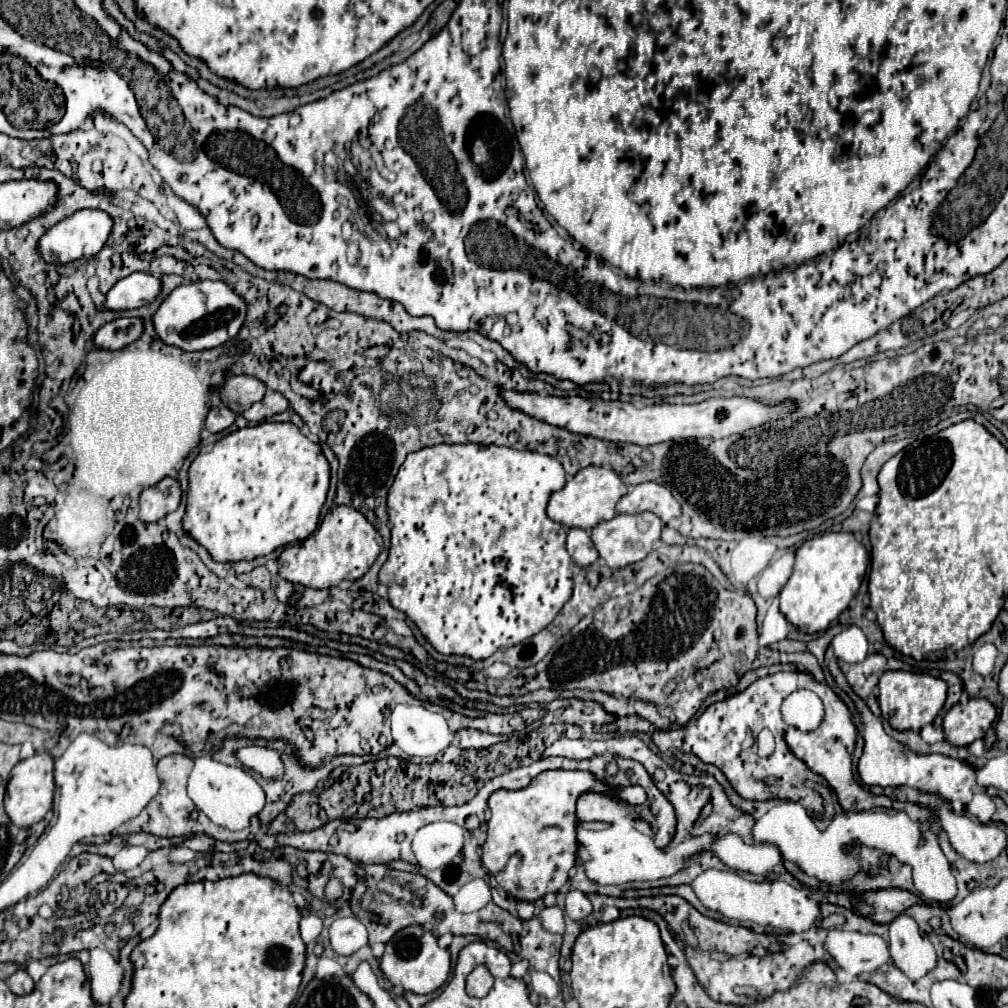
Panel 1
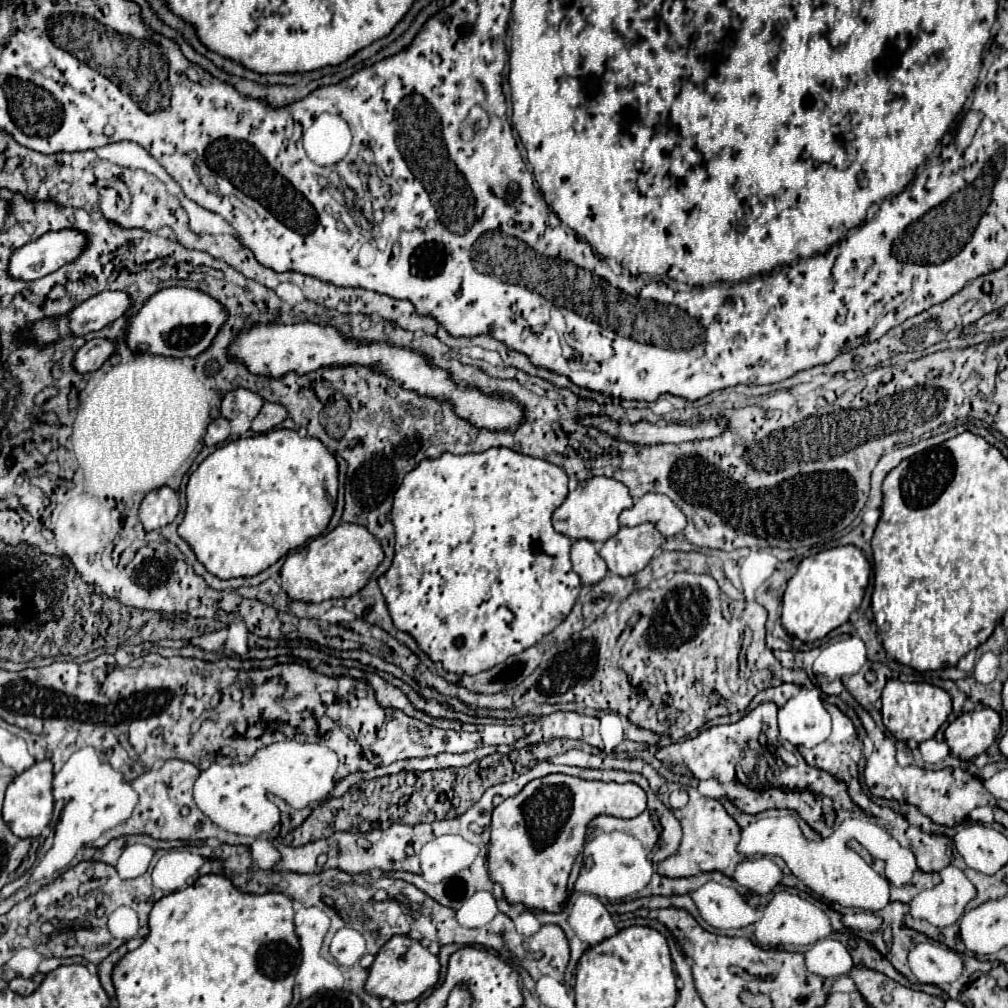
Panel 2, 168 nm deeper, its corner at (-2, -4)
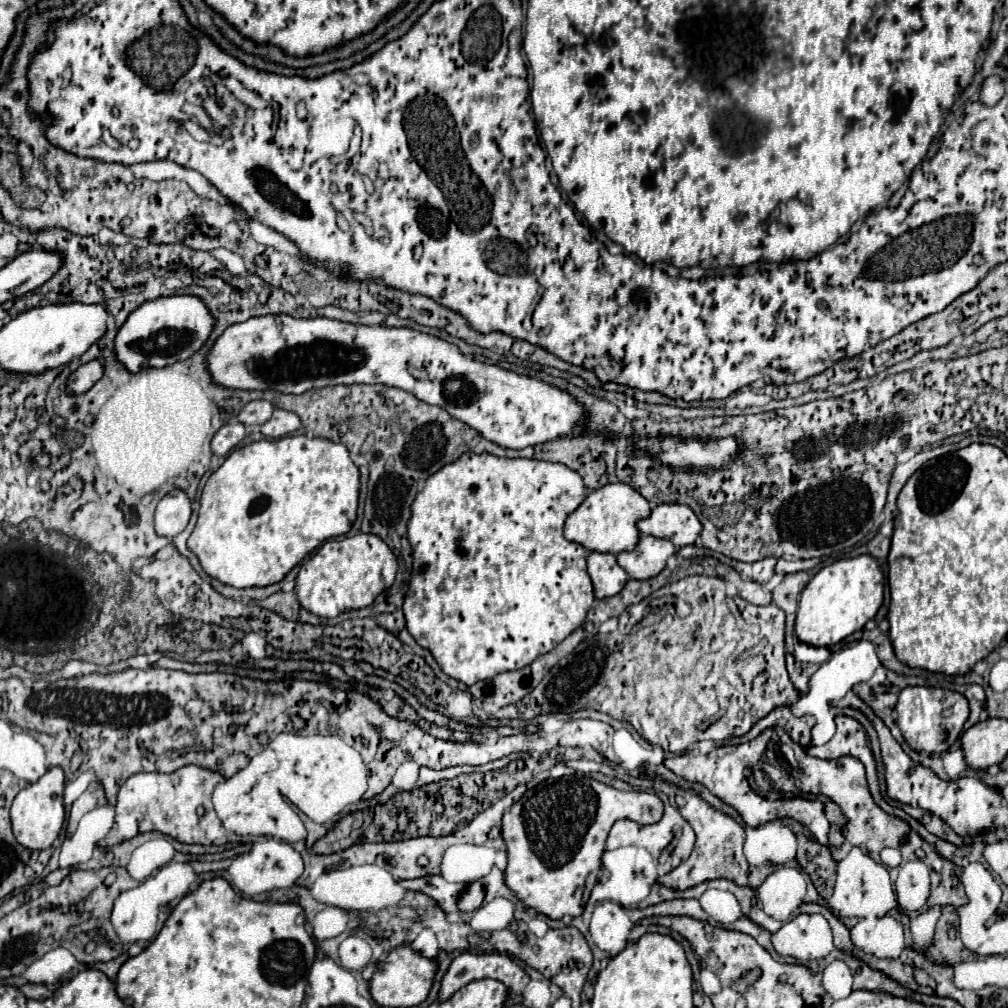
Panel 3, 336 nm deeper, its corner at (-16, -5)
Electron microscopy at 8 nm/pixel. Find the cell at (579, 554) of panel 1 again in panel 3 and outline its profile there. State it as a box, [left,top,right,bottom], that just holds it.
[588,551,628,599]

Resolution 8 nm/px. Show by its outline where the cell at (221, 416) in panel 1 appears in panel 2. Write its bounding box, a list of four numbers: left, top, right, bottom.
[204,416,230,446]

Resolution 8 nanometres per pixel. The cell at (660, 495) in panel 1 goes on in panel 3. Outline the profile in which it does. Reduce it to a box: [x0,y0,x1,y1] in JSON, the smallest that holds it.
[636,503,702,549]

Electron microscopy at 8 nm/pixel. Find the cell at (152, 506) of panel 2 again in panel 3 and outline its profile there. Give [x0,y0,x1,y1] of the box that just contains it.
[156,489,190,537]

